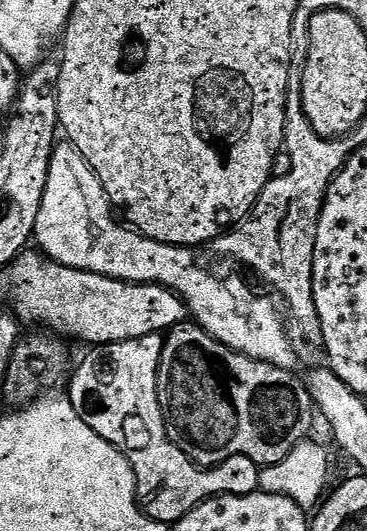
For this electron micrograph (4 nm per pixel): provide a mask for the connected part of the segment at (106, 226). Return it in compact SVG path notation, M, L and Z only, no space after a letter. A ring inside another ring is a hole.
M61 143L51 154L47 186L33 231L36 247L44 255L63 266L126 280L128 284L161 284L177 293L188 315L223 346L280 368L296 369L297 356L279 308L277 313L267 297L257 297L253 292L243 293L240 300L215 273L193 261L192 247L164 244L142 236L124 223L117 224L109 196L83 154L74 144Z

